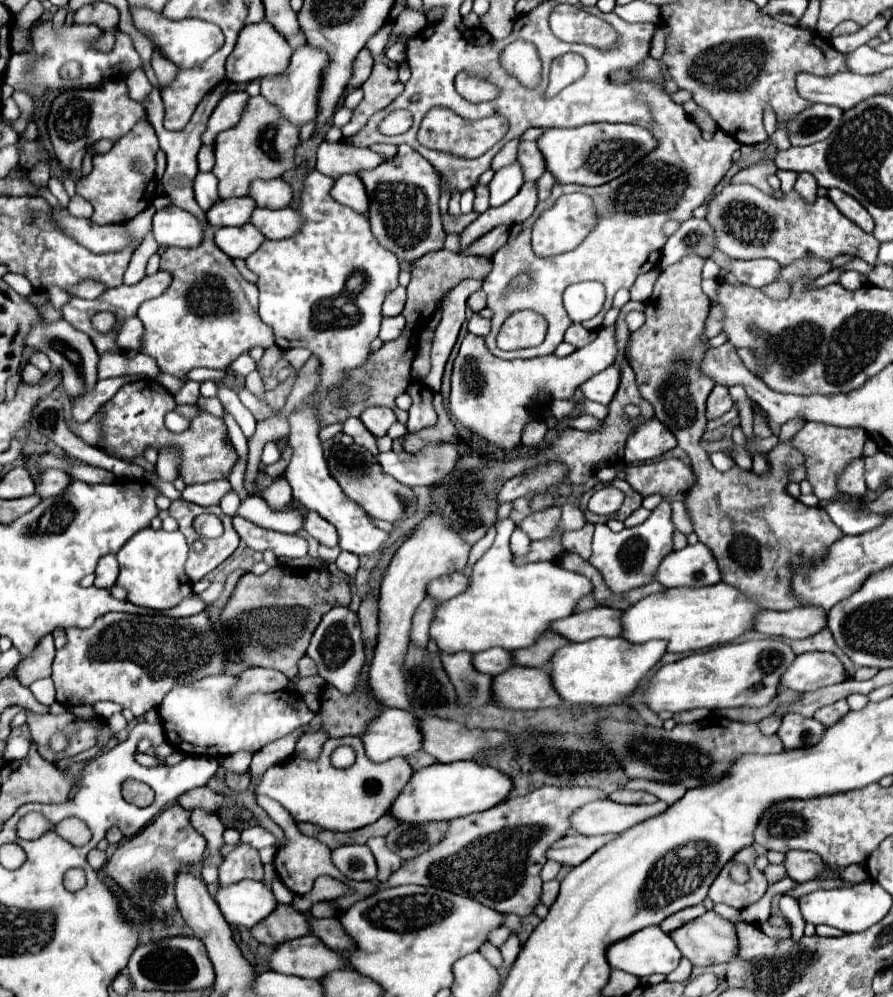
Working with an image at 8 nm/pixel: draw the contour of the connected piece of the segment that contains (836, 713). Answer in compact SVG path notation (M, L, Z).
M840 699L840 701L832 703L832 705L826 705L826 707L818 709L814 713L814 719L820 721L822 725L834 725L834 721L838 721L840 717L844 717L848 711L850 711L850 707L848 707L846 699Z

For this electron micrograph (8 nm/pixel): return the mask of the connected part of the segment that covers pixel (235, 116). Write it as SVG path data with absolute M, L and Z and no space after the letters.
M246 91L226 93L226 95L218 101L214 113L212 113L210 119L208 119L208 127L206 127L206 131L202 133L202 143L204 143L204 145L212 145L212 143L214 143L214 137L216 137L220 131L236 125L236 123L240 121L240 117L242 117L246 105L248 105L248 99L250 99L250 95L248 95Z

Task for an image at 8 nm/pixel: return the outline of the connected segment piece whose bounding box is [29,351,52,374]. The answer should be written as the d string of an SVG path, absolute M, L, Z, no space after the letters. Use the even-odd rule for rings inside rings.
M38 351L35 354L33 354L29 360L29 363L36 366L44 374L48 373L52 368L52 364L50 362L48 356L45 353L42 353L42 351Z

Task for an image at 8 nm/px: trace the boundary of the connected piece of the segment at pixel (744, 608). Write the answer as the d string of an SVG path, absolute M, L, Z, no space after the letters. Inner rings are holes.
M726 583L706 589L666 589L662 593L644 597L622 613L620 637L632 645L642 645L650 639L664 639L668 641L670 653L698 651L720 643L730 643L732 639L740 637L748 629L752 613L758 609L760 607L748 601L738 589Z

